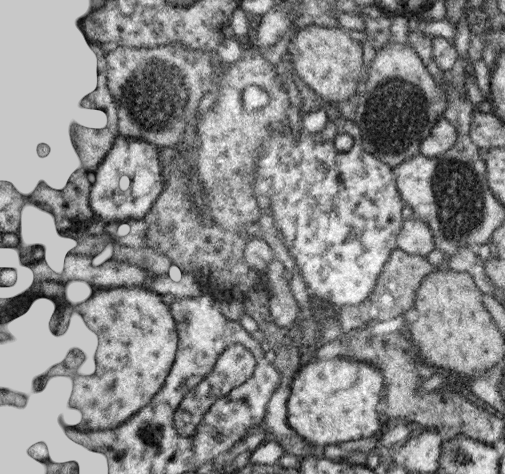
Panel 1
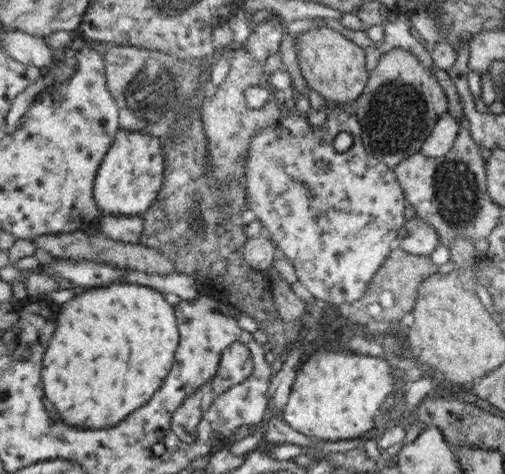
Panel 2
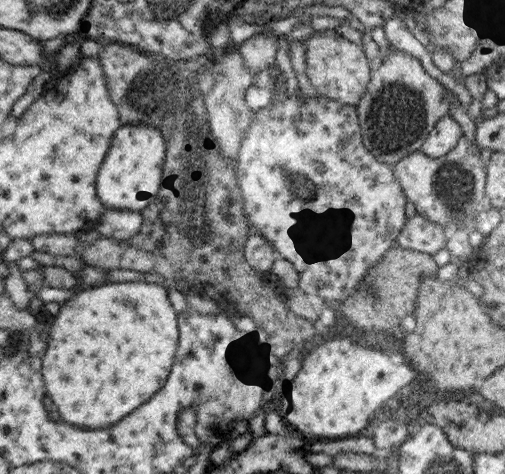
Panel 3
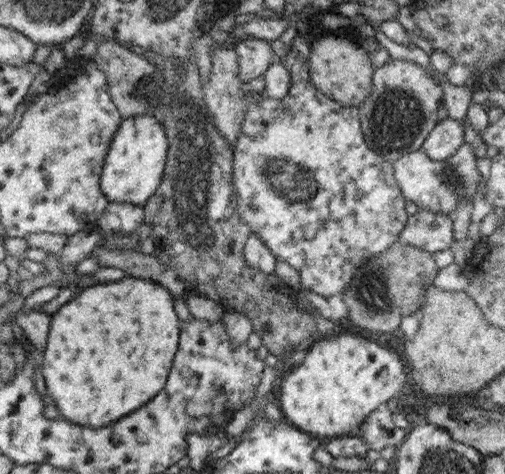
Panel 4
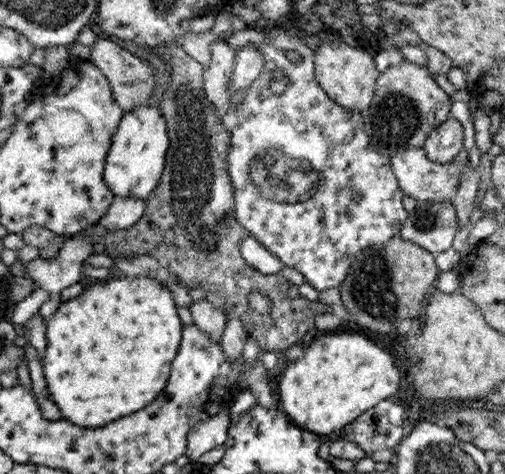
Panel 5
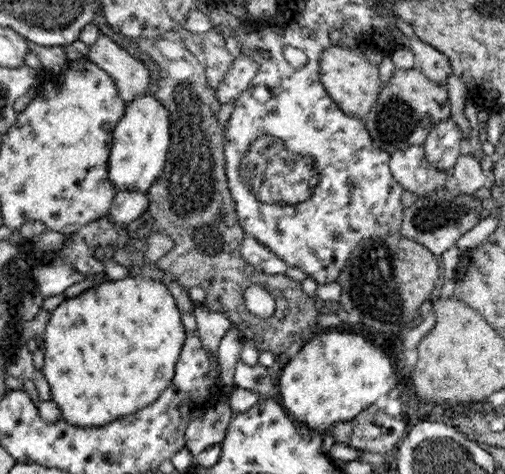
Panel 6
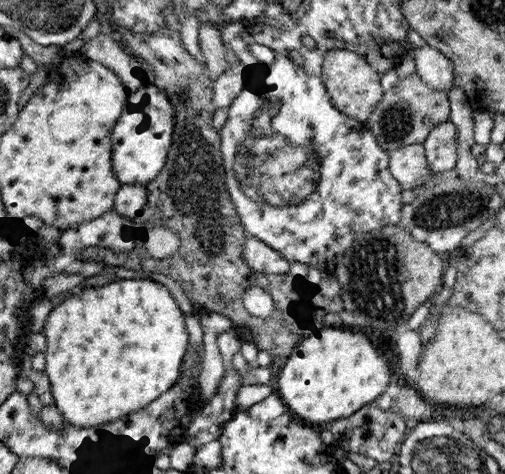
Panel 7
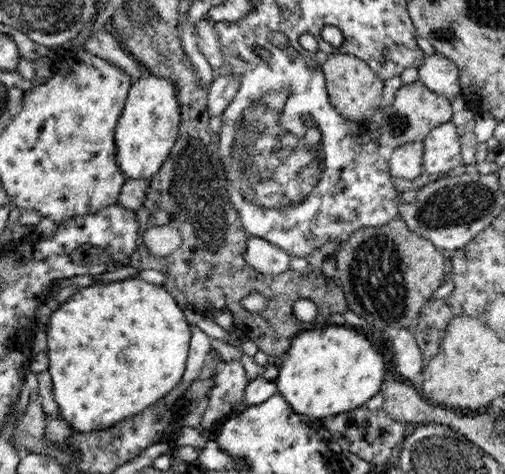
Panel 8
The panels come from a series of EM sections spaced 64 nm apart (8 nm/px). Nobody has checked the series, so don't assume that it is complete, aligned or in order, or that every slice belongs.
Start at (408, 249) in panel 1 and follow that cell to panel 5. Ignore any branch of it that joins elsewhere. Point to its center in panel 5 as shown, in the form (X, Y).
(432, 226)

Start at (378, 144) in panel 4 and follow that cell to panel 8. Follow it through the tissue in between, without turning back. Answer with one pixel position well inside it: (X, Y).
(416, 111)

